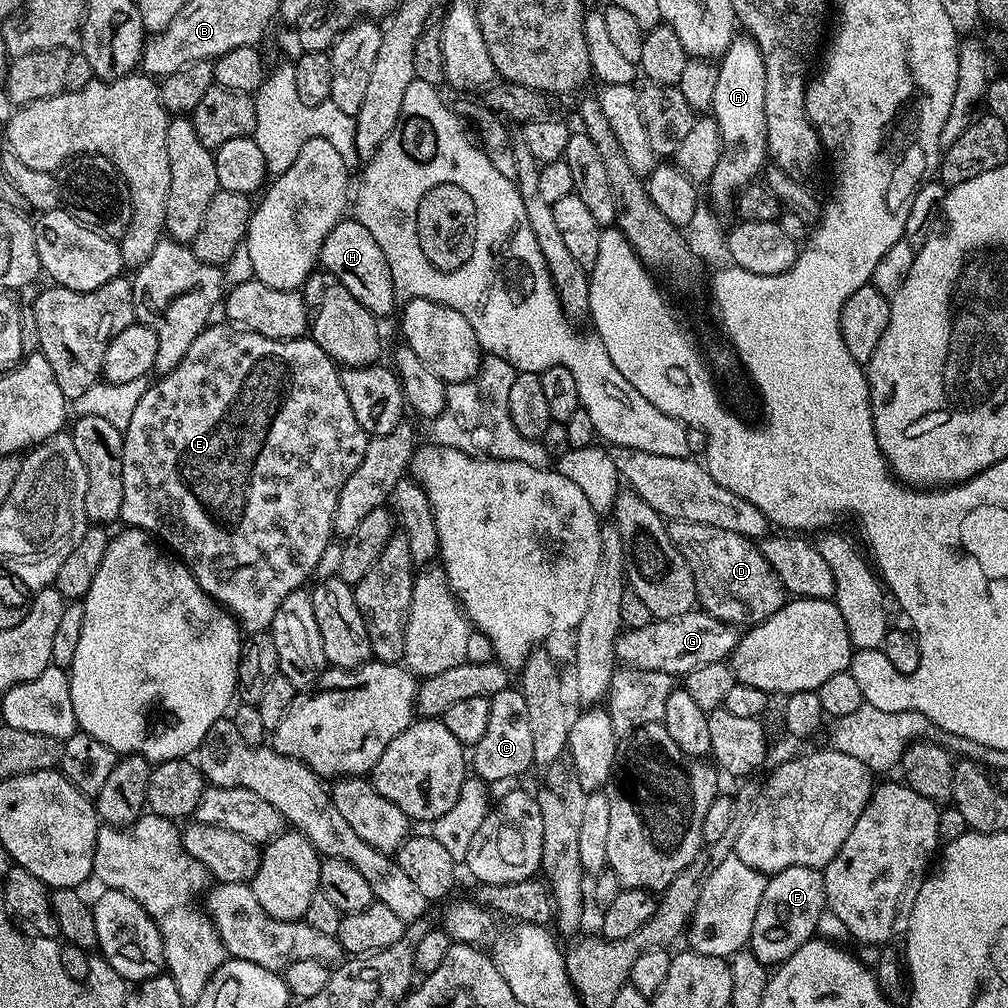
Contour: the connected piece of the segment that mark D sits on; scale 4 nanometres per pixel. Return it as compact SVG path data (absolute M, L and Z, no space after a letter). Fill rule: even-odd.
M668 520L667 525L668 537L672 540L672 545L690 566L696 587L696 598L703 611L724 624L751 626L761 624L767 616L773 616L778 609L784 607L786 589L776 576L776 571L769 566L763 551L751 539L742 534L732 533L730 530L722 530L717 526L702 525L698 522Z

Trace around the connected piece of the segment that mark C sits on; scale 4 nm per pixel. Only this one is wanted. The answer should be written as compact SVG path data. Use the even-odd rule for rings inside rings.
M509 686L490 697L490 723L486 725L486 734L470 752L470 768L485 782L492 780L512 780L533 767L533 735L530 732L530 717L526 698L521 689Z

